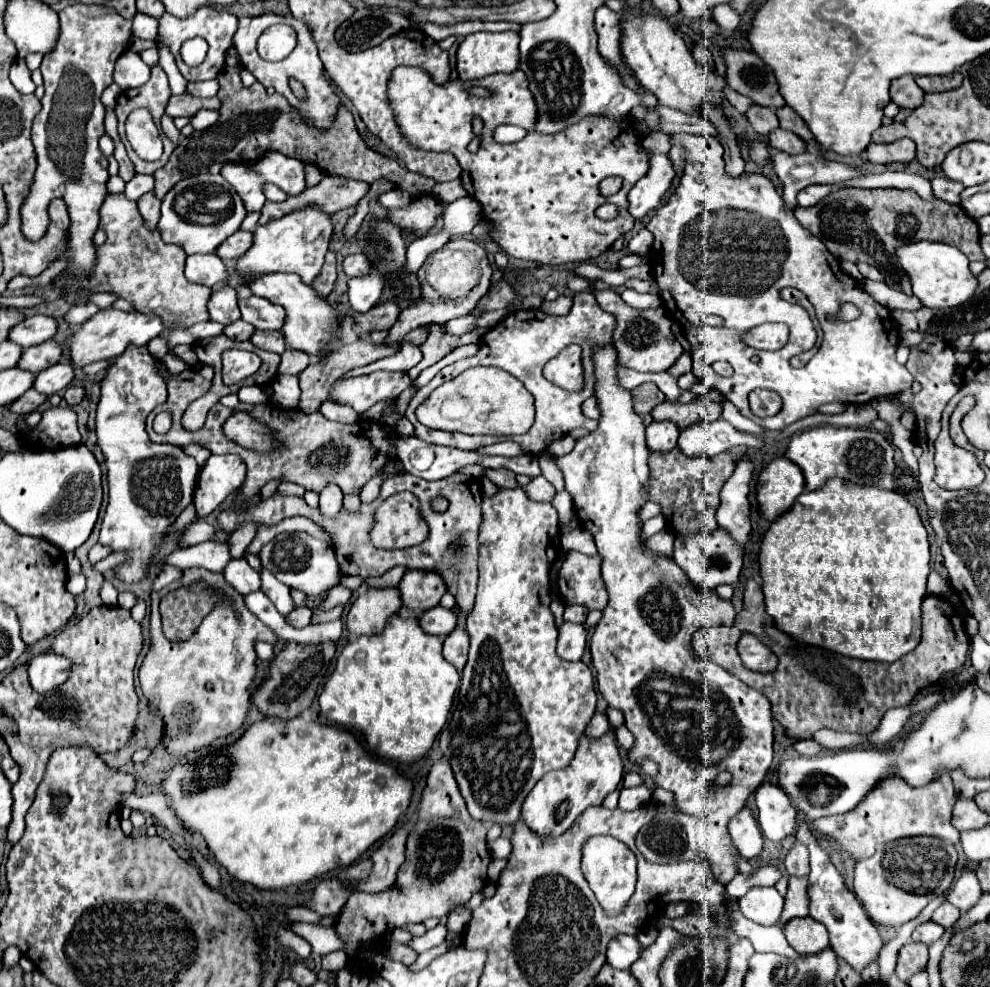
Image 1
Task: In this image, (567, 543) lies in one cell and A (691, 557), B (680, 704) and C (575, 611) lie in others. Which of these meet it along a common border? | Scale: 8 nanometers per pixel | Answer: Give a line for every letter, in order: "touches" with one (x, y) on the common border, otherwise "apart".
A: apart
B: touches (591, 536)
C: apart

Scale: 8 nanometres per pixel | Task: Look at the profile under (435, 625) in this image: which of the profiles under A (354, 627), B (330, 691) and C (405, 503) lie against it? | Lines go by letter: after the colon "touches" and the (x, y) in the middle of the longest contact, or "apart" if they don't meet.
A: apart
B: touches (425, 631)
C: apart

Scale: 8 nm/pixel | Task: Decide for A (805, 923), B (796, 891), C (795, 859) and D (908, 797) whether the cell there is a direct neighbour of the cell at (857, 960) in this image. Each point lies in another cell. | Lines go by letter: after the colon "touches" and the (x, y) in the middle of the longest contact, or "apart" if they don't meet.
A: touches (823, 926)
B: touches (808, 896)
C: touches (808, 855)
D: touches (811, 827)

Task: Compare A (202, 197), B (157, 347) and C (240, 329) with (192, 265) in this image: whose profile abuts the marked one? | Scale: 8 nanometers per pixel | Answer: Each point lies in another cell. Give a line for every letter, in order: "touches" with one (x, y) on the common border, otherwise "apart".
A: touches (201, 253)
B: apart
C: apart

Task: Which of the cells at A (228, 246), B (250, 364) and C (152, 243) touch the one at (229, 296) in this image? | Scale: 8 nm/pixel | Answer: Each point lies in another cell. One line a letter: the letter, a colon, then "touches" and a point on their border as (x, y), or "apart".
A: apart
B: apart
C: touches (207, 303)

